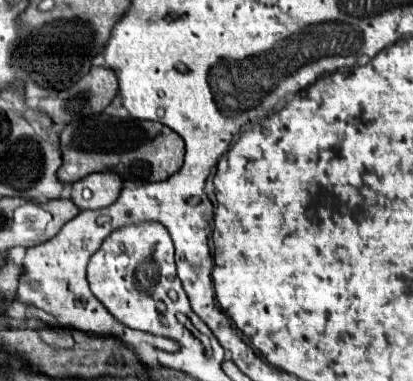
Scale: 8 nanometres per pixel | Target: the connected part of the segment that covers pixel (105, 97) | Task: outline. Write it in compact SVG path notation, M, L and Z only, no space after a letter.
M93 66L91 72L77 82L77 88L89 94L89 104L93 112L103 112L115 98L119 90L119 82L117 82L117 74L111 68Z

